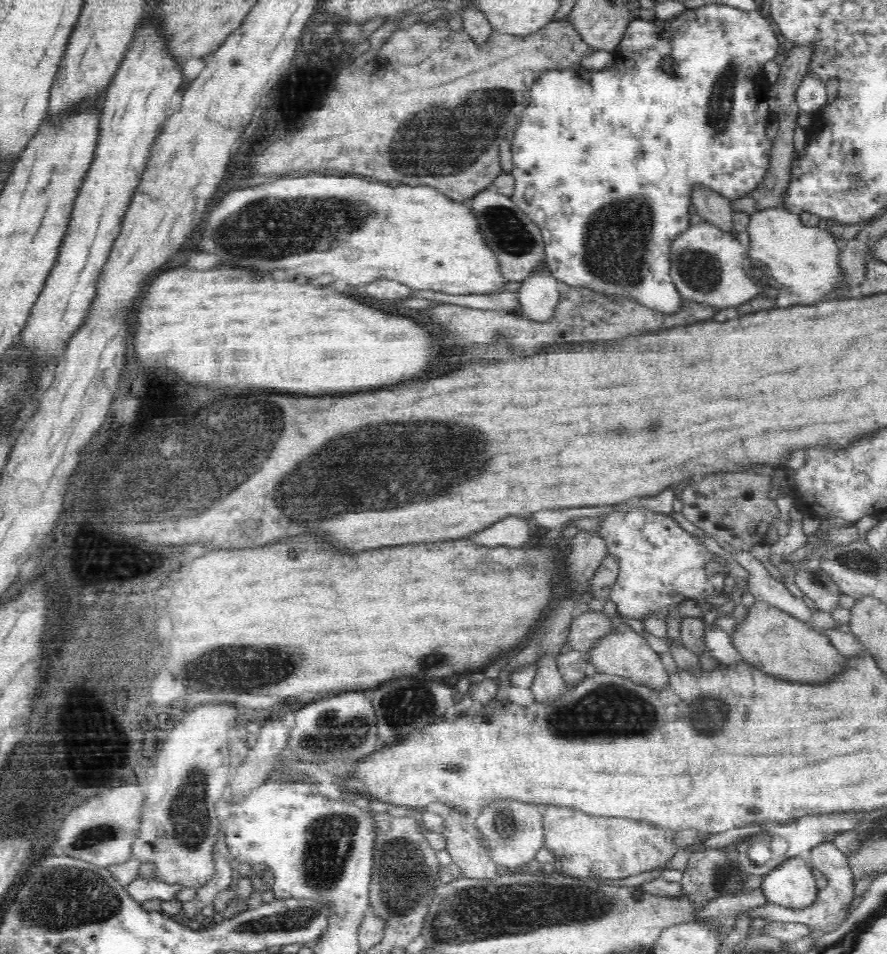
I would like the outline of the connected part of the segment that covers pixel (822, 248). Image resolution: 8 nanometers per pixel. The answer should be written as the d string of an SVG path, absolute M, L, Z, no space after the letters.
M769 209L756 214L751 218L747 228L750 240L749 258L757 264L765 264L774 280L780 284L777 291L776 307L788 308L793 306L812 306L818 302L837 298L839 293L858 294L850 288L847 276L841 270L841 247L838 247L838 238L832 237L827 230L819 227L802 226L799 214L786 209Z

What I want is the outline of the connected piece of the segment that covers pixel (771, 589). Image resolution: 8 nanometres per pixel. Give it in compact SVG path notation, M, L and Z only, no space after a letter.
M738 552L735 562L750 572L748 591L757 601L804 622L812 621L813 607L806 598L796 597L784 583L772 577L762 562L751 552Z

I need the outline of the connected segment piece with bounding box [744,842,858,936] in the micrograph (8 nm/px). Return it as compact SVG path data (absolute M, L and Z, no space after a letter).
M824 842L820 846L816 846L807 853L808 863L813 864L824 876L826 876L826 886L818 892L817 904L814 904L810 909L806 910L786 910L776 907L772 904L767 904L763 908L752 910L746 916L766 915L769 921L784 921L795 922L807 926L807 930L811 934L818 936L836 932L850 916L851 911L857 905L856 900L856 877L852 872L852 867L847 856L844 856L832 842Z

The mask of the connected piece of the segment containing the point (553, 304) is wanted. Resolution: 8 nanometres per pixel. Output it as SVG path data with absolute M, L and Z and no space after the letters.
M546 271L532 276L528 281L522 282L517 293L522 301L518 315L528 320L544 324L550 322L556 314L562 286Z

